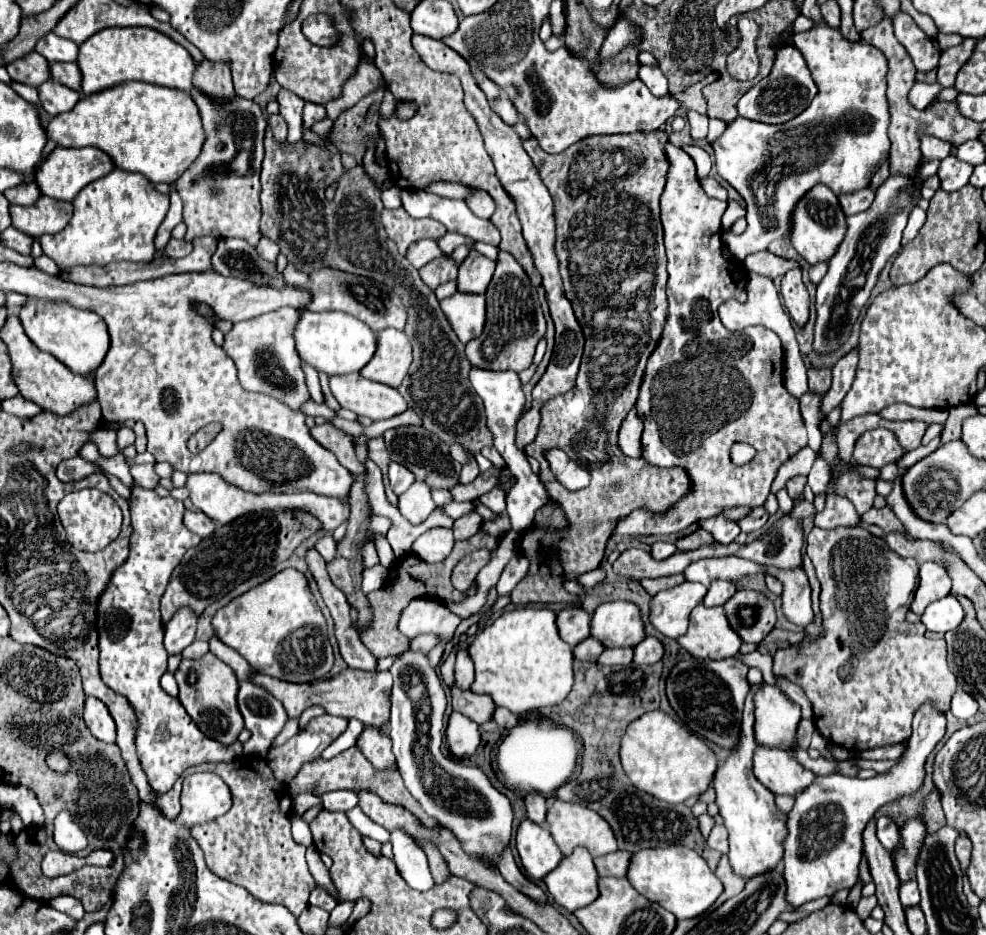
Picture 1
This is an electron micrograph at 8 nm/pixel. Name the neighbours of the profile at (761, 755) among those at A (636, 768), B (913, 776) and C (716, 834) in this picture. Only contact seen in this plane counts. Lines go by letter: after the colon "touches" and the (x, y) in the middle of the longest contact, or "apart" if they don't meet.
A: apart
B: touches (808, 786)
C: apart

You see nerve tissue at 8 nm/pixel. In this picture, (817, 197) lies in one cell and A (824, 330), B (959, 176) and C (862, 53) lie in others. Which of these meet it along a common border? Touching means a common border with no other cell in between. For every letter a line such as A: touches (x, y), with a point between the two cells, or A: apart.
A: touches (841, 241)
B: apart
C: touches (804, 196)

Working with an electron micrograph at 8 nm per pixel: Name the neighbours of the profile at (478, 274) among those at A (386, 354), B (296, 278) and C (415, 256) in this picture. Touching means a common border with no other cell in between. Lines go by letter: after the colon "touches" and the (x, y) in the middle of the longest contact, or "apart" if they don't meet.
A: apart
B: apart
C: apart

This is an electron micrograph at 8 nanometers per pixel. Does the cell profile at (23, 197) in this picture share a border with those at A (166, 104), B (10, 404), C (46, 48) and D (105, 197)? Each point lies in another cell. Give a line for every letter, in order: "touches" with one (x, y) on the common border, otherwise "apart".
A: apart
B: apart
C: apart
D: apart

